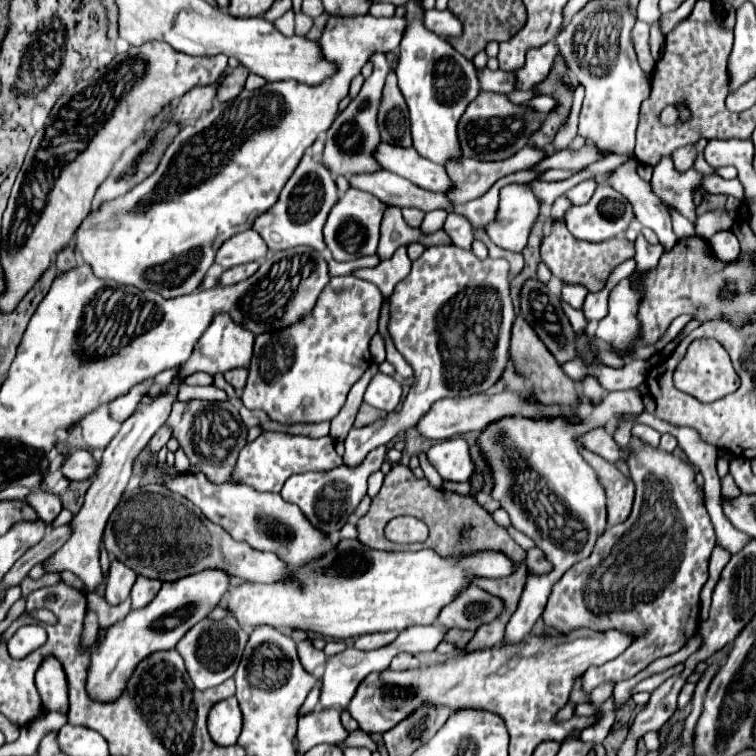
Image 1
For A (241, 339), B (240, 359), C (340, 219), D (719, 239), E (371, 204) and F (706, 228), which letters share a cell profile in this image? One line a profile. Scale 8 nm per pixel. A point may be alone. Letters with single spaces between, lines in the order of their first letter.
A B
C E
D
F

